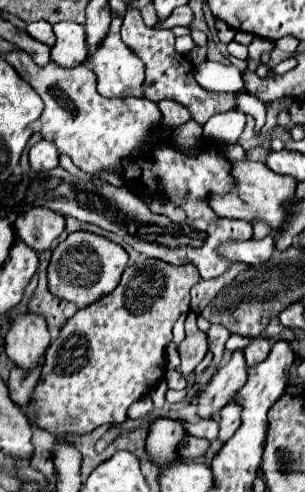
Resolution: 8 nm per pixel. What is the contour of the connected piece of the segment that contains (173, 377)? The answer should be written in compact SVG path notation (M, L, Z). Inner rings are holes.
M168 362L166 367L166 380L169 389L182 390L187 387L187 382L176 369L168 369Z

